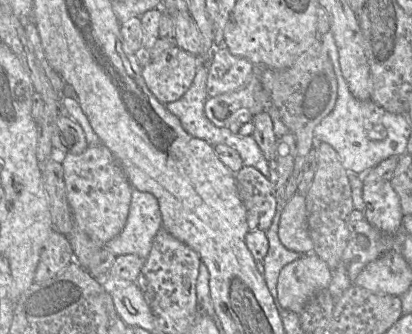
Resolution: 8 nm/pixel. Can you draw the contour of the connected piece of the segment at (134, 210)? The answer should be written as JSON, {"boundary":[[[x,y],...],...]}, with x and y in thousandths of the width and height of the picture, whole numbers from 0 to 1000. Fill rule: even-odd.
{"boundary":[[[323,566],[306,671],[286,707],[257,728],[257,740],[279,766],[330,760],[354,778],[391,680],[381,593],[362,575]]]}

